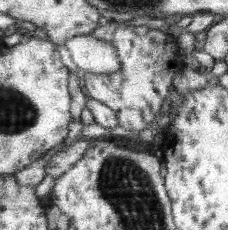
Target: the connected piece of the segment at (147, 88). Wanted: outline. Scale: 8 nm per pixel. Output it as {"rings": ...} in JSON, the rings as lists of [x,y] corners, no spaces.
{"rings":[[[115,21],[96,27],[91,34],[112,42],[117,47],[123,69],[109,72],[109,75],[80,73],[81,83],[89,97],[117,112],[120,127],[127,132],[149,129],[152,122],[163,114],[168,100],[176,92],[180,78],[185,74],[182,46],[178,44],[178,37],[173,37],[172,33],[162,33],[141,26],[125,26]]]}

